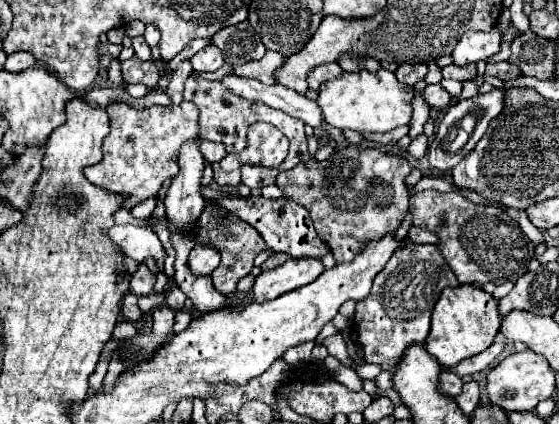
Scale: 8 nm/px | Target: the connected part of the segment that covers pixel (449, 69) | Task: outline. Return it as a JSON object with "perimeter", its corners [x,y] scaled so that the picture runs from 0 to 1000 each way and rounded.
{"perimeter":[[[839,149],[832,158],[821,158],[821,153],[800,153],[789,163],[792,172],[792,186],[814,186],[814,191],[835,191],[835,186],[850,186],[853,182],[853,158],[850,149]]]}

